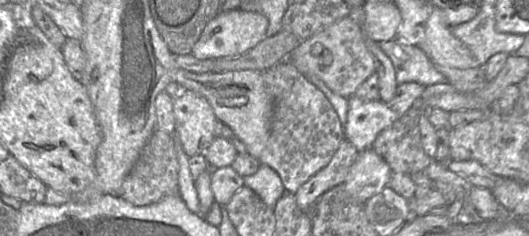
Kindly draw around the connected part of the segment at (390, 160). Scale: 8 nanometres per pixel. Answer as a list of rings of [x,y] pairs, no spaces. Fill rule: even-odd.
[[[411,107],[389,127],[382,130],[372,148],[390,166],[392,173],[413,174],[424,171],[433,158],[428,156],[420,137],[422,111]]]

